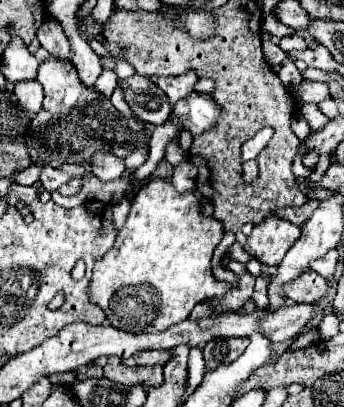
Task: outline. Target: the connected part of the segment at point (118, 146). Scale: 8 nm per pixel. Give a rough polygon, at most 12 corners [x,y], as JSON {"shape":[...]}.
{"shape":[[50,56],[36,80],[30,158],[126,158],[146,124],[122,118],[70,60]]}

